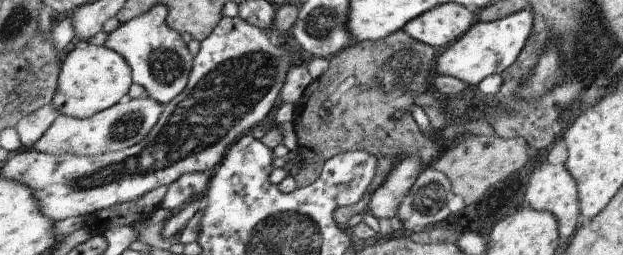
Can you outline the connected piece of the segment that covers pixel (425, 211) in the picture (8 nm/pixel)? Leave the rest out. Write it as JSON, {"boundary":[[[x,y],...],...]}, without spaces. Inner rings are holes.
{"boundary":[[[433,167],[425,169],[401,205],[398,217],[405,229],[419,233],[429,225],[443,223],[451,216],[446,205],[455,196],[453,183],[445,173],[434,170]]]}

